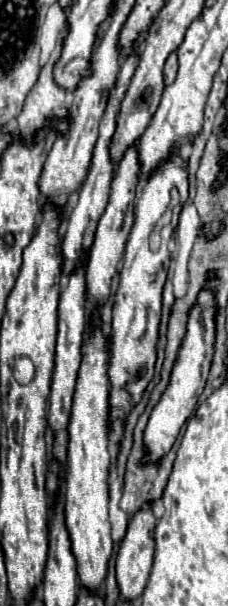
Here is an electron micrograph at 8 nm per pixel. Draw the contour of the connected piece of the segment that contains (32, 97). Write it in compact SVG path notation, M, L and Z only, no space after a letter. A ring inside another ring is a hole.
M66 29L62 31L60 35L60 41L50 57L50 61L46 63L46 67L40 71L40 77L34 85L34 89L30 91L26 103L24 103L24 109L22 113L18 115L18 127L16 127L16 133L24 133L28 139L30 135L44 127L46 121L50 117L64 117L66 113L66 107L64 107L64 101L66 101L66 91L60 89L56 83L54 83L54 75L52 75L52 67L56 63L56 59L60 57L60 51L62 51L62 39L66 37Z

